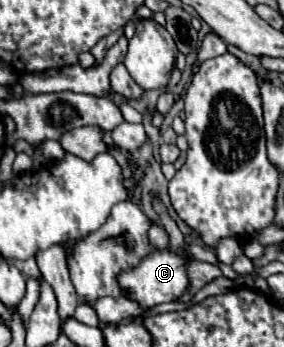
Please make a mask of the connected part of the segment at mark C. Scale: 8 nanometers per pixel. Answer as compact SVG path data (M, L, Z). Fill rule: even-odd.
M153 252L153 254L147 254L145 258L141 258L137 266L123 270L117 276L117 282L123 288L125 298L135 300L141 308L153 308L157 304L175 300L177 296L181 296L187 290L187 286L189 286L187 264L175 252Z

